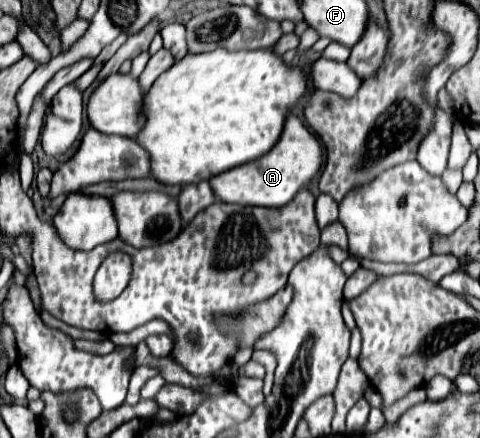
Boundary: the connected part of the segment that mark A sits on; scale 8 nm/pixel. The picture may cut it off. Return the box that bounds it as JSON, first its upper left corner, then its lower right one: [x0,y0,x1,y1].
[209,115,323,207]

